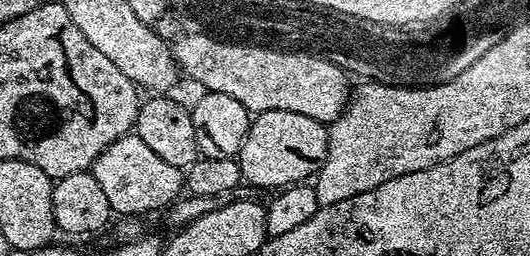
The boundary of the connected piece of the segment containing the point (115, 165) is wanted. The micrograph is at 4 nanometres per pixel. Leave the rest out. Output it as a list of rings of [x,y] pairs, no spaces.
[[[135,133],[124,135],[119,141],[107,145],[107,149],[99,153],[91,170],[107,201],[111,201],[111,209],[118,216],[164,212],[182,194],[185,185],[182,168],[162,161]]]

